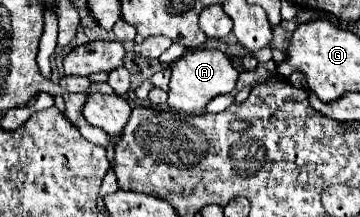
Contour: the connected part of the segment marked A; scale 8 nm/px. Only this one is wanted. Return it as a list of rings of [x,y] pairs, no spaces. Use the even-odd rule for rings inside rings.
[[[194,50],[172,64],[170,88],[168,88],[168,106],[184,114],[202,114],[210,100],[220,94],[232,92],[238,80],[238,72],[232,68],[230,58],[220,50]]]

